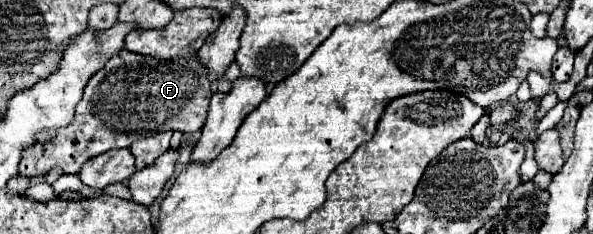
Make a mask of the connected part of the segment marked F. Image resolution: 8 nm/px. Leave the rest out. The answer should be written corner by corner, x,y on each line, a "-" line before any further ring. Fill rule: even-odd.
122,50
86,84
84,96
76,106
76,120
68,128
60,128
56,140
26,148
20,174
44,178
54,166
60,166
64,174
78,174
86,160
114,148
130,148
132,142
156,132
180,130
184,134
196,134
206,122
210,98
208,70
196,56
148,66
146,56

